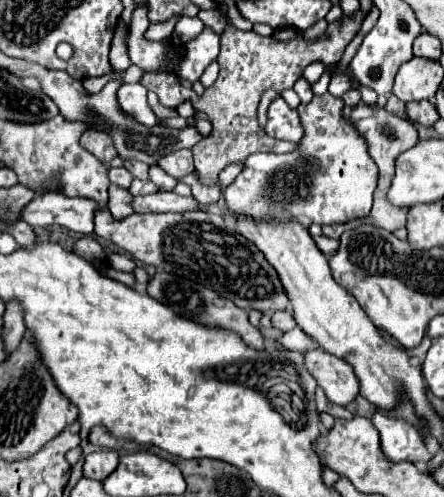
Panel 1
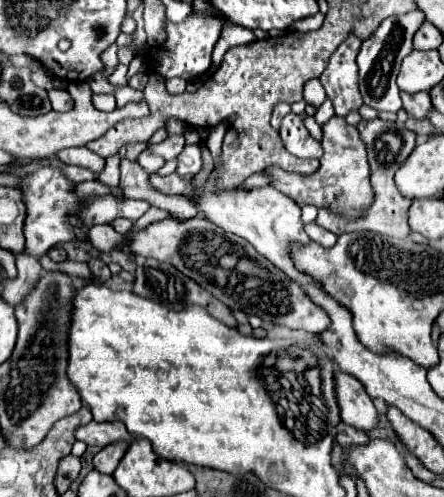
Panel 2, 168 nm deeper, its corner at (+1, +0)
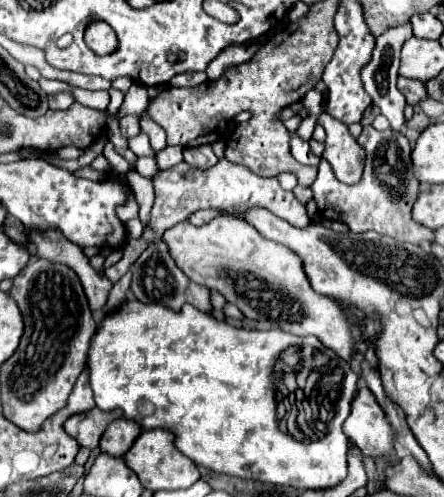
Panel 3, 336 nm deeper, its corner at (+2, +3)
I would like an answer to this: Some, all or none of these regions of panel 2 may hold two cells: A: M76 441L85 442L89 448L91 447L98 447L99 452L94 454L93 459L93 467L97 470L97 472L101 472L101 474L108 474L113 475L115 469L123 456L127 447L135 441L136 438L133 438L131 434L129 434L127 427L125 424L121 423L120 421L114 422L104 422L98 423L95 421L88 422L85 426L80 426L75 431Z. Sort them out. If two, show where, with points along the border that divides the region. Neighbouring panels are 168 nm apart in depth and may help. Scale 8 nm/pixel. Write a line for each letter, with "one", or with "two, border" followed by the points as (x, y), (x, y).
A: two, border (129, 445), (122, 440), (118, 440), (99, 449)

